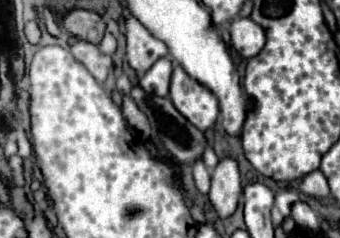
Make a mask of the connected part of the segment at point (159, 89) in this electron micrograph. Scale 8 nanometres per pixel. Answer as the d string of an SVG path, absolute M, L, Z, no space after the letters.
M160 58L150 70L146 70L140 80L138 86L142 86L142 90L150 92L150 94L158 94L162 98L168 96L168 84L170 84L170 74L172 74L172 64L168 58Z

